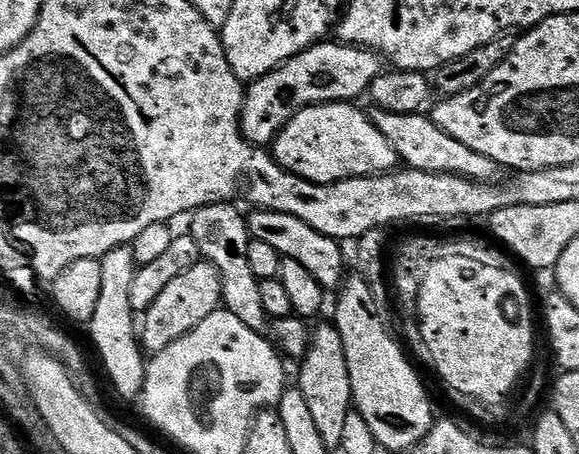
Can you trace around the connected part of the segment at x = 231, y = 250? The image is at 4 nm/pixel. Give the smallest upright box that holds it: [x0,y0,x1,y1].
[189,201,269,333]

